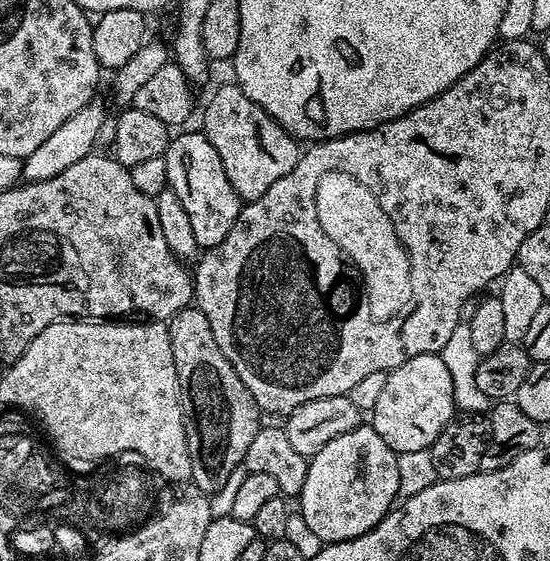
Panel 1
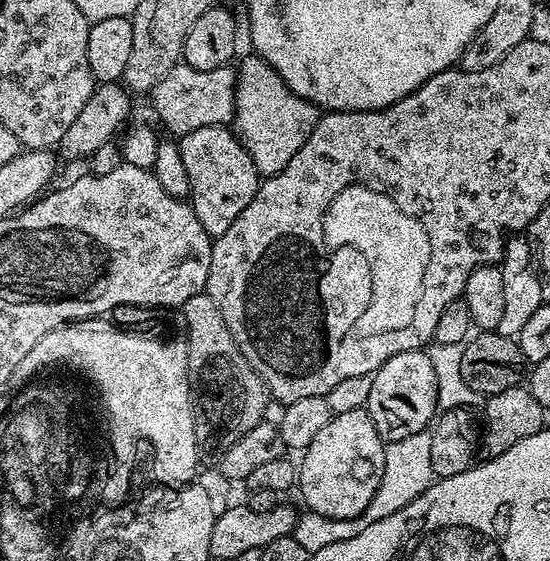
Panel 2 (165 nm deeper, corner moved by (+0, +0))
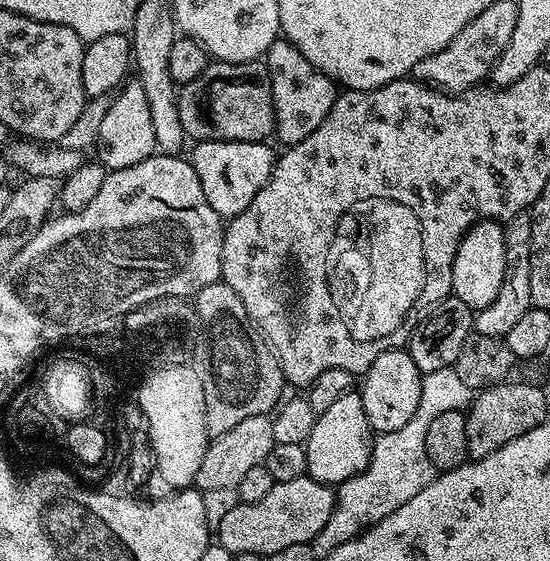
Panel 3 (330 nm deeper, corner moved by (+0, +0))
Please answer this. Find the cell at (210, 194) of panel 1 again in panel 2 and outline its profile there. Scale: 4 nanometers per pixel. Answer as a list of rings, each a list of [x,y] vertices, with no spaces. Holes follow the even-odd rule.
[[[218,124],[202,126],[202,130],[179,137],[178,143],[192,187],[190,203],[198,222],[202,222],[202,230],[213,238],[226,234],[234,218],[238,218],[238,214],[250,206],[254,194],[259,190],[262,179],[260,171],[254,166],[250,154],[246,154],[240,145],[240,139],[231,127]]]

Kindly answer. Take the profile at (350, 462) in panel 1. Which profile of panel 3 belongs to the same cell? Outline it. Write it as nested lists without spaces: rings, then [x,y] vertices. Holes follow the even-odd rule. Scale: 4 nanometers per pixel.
[[[353,390],[342,394],[342,398],[333,402],[327,410],[319,412],[314,422],[314,430],[310,430],[310,438],[303,445],[306,450],[306,466],[308,467],[306,475],[311,480],[317,480],[319,484],[339,486],[346,483],[350,478],[354,478],[358,473],[363,472],[364,467],[367,466],[372,453],[373,439],[374,433],[368,425],[366,410],[362,406],[359,391]]]

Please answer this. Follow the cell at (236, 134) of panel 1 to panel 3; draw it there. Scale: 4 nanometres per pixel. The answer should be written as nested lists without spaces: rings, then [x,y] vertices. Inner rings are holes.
[[[277,38],[268,48],[266,63],[268,74],[272,78],[272,101],[276,115],[275,139],[280,139],[281,145],[291,146],[302,142],[302,138],[310,138],[310,134],[314,134],[314,130],[318,130],[318,126],[322,126],[326,114],[330,114],[330,106],[334,106],[338,95],[336,81],[331,80],[325,72],[319,72],[302,54],[302,50],[298,50],[298,46],[294,46],[290,41],[283,38]]]

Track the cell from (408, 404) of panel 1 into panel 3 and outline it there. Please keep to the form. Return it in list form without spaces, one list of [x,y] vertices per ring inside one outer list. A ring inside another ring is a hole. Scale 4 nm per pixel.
[[[403,347],[377,351],[374,362],[363,373],[362,380],[364,388],[359,389],[359,394],[373,433],[393,432],[414,418],[418,398],[422,398],[422,373],[418,366],[414,366],[414,358],[410,358]]]

